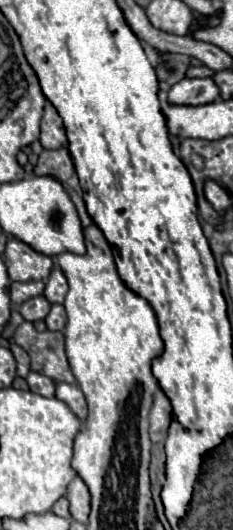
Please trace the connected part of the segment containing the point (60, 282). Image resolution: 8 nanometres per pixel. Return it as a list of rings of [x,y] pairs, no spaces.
[[[54,268],[48,282],[46,282],[46,290],[44,290],[44,296],[48,298],[48,302],[52,304],[60,304],[64,302],[64,296],[68,292],[68,282],[66,282],[66,276],[60,268]]]

